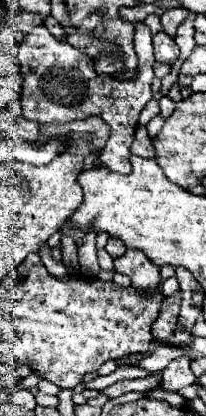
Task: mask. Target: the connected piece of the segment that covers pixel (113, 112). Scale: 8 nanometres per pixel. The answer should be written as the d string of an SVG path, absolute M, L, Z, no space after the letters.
M134 23L134 51L138 55L138 67L134 79L118 79L112 75L100 75L94 69L94 57L68 45L64 39L56 39L44 25L34 27L18 49L20 73L24 75L22 89L22 115L30 121L40 123L70 123L82 117L98 115L110 127L108 141L98 159L112 171L130 171L130 145L138 127L140 111L152 99L154 79L154 55L152 55L152 33L146 23Z

